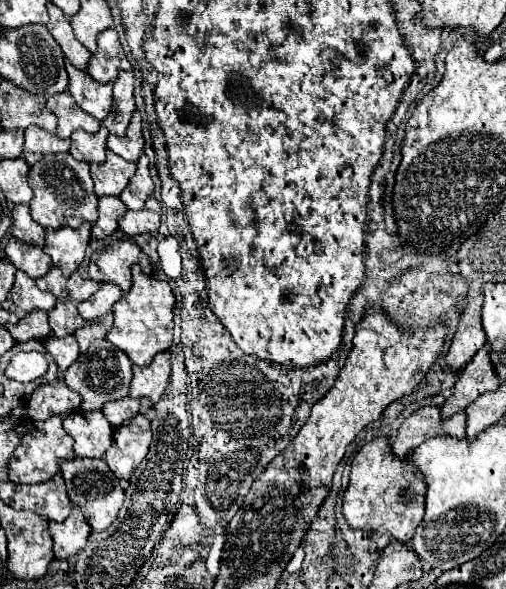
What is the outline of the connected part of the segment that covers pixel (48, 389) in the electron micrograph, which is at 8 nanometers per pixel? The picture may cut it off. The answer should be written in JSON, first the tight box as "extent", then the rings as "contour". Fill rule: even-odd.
{"extent":[28,379,80,421],"contour":[[[62,379],[54,381],[54,383],[46,383],[40,385],[28,403],[28,415],[30,419],[36,421],[44,421],[50,415],[70,415],[80,407],[80,399],[78,395],[74,395],[74,391],[70,391],[66,387],[66,383]]]}

